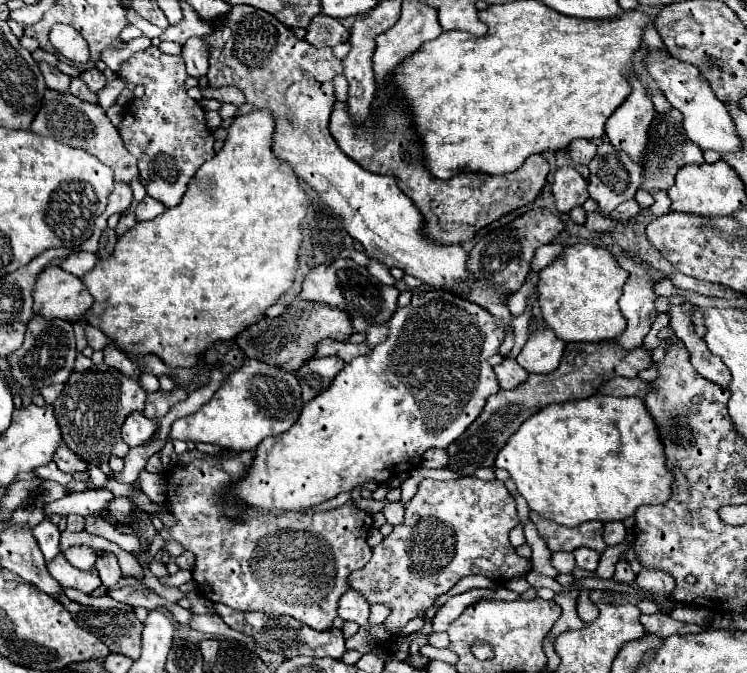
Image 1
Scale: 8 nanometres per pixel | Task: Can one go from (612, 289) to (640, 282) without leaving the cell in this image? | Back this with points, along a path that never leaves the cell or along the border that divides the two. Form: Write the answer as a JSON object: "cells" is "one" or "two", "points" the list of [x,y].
{"cells":"two","points":[[615,255],[616,261],[629,273],[628,281],[626,281],[623,288],[623,295],[618,301],[622,315],[627,318],[627,327],[617,340]]}

